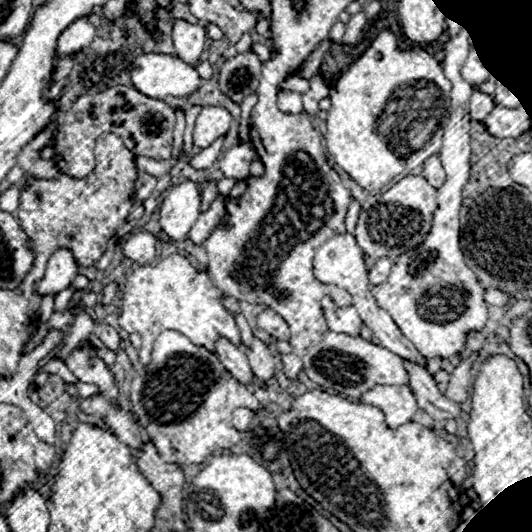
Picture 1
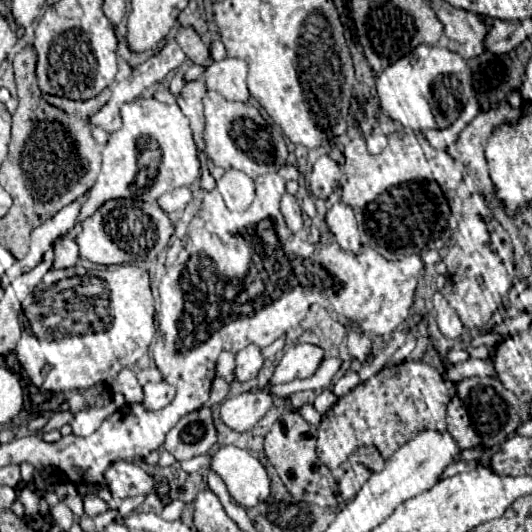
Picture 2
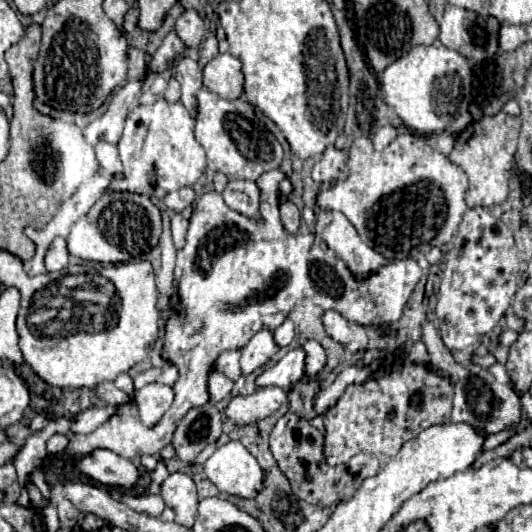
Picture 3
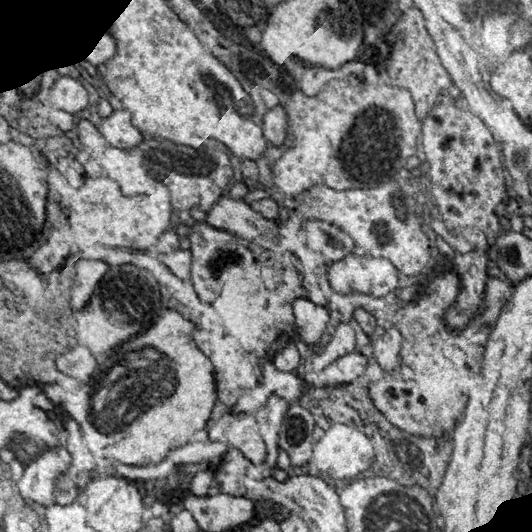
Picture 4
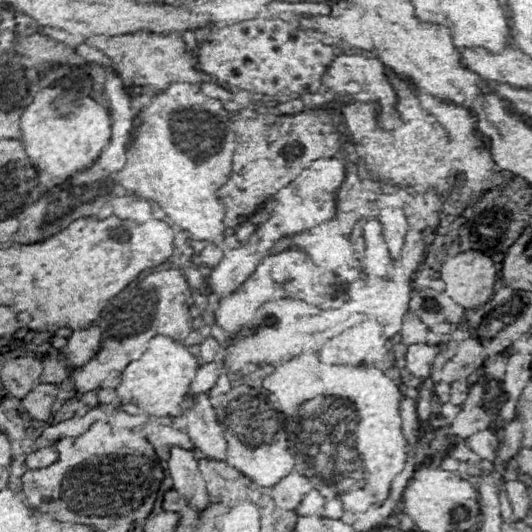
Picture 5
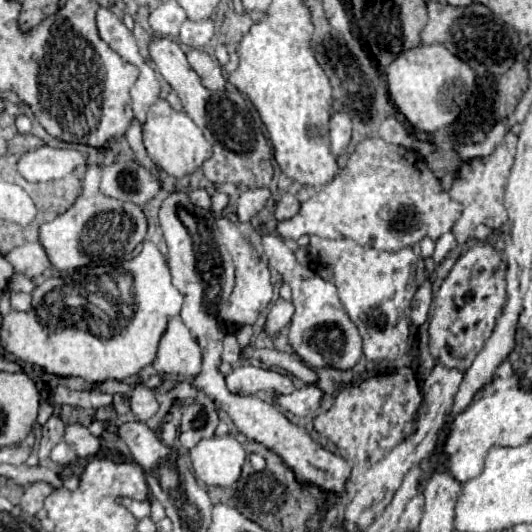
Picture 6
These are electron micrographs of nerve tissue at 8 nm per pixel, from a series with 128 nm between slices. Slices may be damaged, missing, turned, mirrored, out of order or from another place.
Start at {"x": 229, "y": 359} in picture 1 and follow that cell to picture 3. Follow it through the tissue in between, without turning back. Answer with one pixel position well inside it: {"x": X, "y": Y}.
{"x": 334, "y": 228}

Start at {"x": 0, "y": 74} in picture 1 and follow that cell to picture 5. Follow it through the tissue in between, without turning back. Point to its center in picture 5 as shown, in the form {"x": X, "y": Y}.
{"x": 511, "y": 66}

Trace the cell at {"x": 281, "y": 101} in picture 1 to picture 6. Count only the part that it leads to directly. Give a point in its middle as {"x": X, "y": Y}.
{"x": 144, "y": 406}

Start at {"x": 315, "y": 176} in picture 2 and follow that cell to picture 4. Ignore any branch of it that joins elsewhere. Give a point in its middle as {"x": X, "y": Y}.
{"x": 275, "y": 129}

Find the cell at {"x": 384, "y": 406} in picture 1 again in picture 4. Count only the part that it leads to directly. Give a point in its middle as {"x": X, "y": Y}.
{"x": 118, "y": 129}

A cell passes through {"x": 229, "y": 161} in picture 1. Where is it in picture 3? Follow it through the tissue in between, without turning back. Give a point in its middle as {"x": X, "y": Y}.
{"x": 256, "y": 354}

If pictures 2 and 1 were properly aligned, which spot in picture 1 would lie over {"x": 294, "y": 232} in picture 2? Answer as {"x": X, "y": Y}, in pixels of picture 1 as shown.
{"x": 261, "y": 310}

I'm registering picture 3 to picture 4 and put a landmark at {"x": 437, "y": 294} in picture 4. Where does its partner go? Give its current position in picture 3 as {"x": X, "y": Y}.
{"x": 391, "y": 379}

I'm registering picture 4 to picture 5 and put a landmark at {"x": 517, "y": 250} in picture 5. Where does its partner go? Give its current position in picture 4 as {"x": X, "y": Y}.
{"x": 382, "y": 487}

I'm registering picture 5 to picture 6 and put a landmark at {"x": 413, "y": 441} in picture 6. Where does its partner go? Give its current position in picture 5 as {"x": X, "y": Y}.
{"x": 417, "y": 95}

